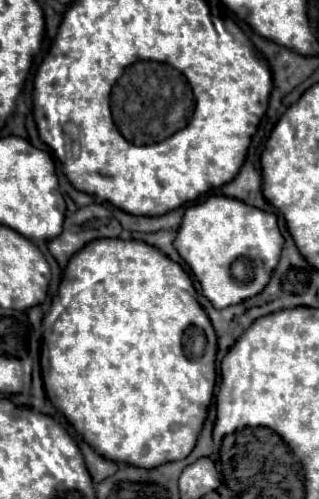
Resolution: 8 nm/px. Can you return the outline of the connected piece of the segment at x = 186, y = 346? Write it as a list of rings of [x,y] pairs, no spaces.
[[[101,239],[91,241],[81,253],[75,253],[65,268],[58,292],[52,300],[49,312],[43,320],[43,338],[41,349],[41,373],[45,393],[49,401],[63,411],[68,422],[85,435],[83,439],[105,459],[115,463],[129,463],[143,469],[153,469],[169,461],[185,459],[197,441],[197,435],[201,433],[203,421],[207,417],[207,407],[213,399],[215,391],[215,353],[217,353],[217,337],[213,331],[213,325],[201,305],[195,299],[195,287],[191,277],[183,271],[183,267],[175,261],[171,261],[167,255],[163,255],[159,249],[143,243],[143,241],[123,241],[123,239]]]

